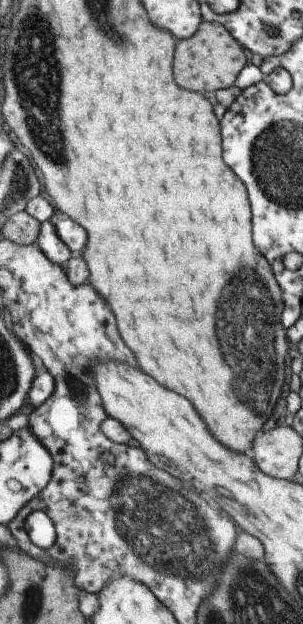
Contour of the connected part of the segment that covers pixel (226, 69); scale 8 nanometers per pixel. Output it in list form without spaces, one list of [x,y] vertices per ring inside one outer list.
[[[203,21],[197,32],[186,39],[176,41],[173,60],[175,82],[181,88],[197,90],[197,92],[215,92],[236,84],[237,77],[245,65],[245,50],[231,36],[231,33],[219,23]]]

